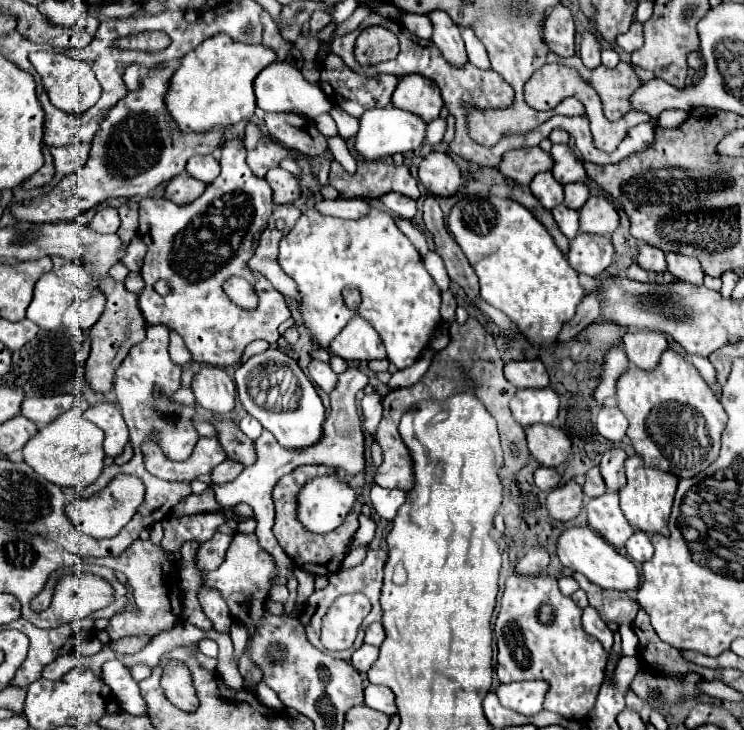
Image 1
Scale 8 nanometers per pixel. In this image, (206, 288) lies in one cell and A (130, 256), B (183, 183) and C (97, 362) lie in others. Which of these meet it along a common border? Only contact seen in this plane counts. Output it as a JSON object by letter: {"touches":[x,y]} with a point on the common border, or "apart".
{"A":{"touches":[146,250]},"B":{"touches":[187,203]},"C":{"touches":[141,311]}}

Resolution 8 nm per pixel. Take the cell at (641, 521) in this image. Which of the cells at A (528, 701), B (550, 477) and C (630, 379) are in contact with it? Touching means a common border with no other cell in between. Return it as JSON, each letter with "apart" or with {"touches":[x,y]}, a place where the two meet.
{"A":"apart","B":"apart","C":{"touches":[655,467]}}

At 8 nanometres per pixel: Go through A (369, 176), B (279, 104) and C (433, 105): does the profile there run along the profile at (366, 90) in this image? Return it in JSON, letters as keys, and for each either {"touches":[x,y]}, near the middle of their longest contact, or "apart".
{"A":"apart","B":{"touches":[326,96]},"C":{"touches":[394,90]}}

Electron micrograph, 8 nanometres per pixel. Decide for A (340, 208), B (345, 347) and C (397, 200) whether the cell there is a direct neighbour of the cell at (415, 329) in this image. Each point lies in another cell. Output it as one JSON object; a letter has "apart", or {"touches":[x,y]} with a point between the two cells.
{"A":{"touches":[341,217]},"B":{"touches":[344,328]},"C":{"touches":[386,210]}}

